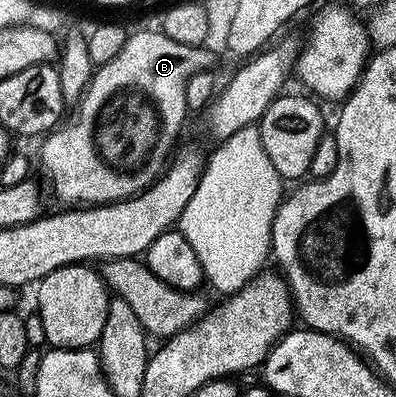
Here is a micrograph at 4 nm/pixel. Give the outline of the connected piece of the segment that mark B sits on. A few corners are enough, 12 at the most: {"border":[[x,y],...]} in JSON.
{"border":[[129,33],[39,143],[64,204],[161,177],[210,46]]}

